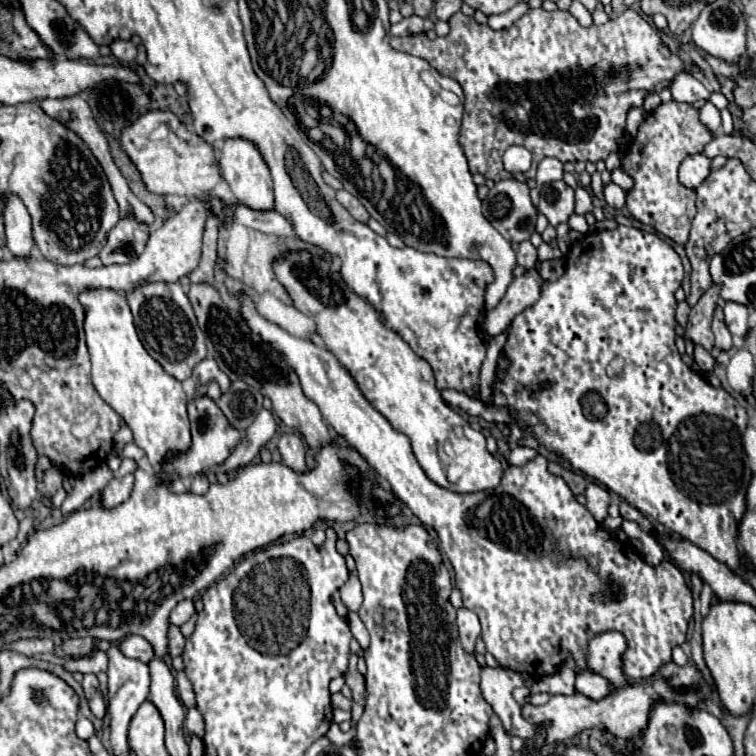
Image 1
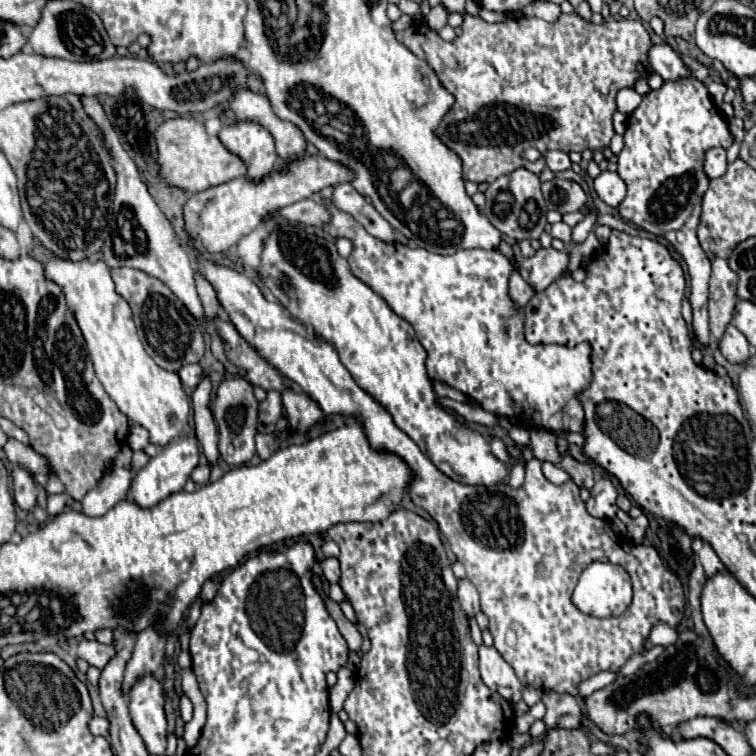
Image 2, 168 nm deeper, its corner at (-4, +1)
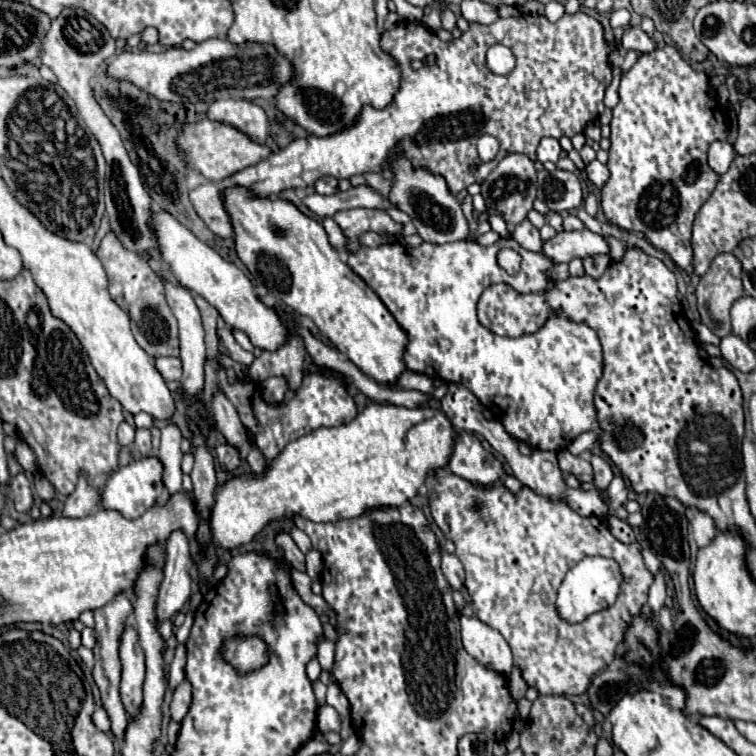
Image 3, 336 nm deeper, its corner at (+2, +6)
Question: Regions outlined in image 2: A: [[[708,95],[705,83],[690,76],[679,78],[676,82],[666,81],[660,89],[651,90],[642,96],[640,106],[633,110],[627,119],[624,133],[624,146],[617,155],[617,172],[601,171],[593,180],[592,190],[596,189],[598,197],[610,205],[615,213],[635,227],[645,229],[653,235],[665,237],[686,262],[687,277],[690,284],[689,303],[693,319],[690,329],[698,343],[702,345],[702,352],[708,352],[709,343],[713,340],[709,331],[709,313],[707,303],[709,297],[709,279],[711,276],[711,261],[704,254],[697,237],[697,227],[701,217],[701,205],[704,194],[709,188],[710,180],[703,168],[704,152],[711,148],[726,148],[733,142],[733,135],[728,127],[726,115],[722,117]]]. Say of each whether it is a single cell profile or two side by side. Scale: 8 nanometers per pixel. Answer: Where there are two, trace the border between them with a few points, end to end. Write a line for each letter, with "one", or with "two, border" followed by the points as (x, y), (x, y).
A: two, border (617, 171), (626, 189), (623, 199), (615, 209)

